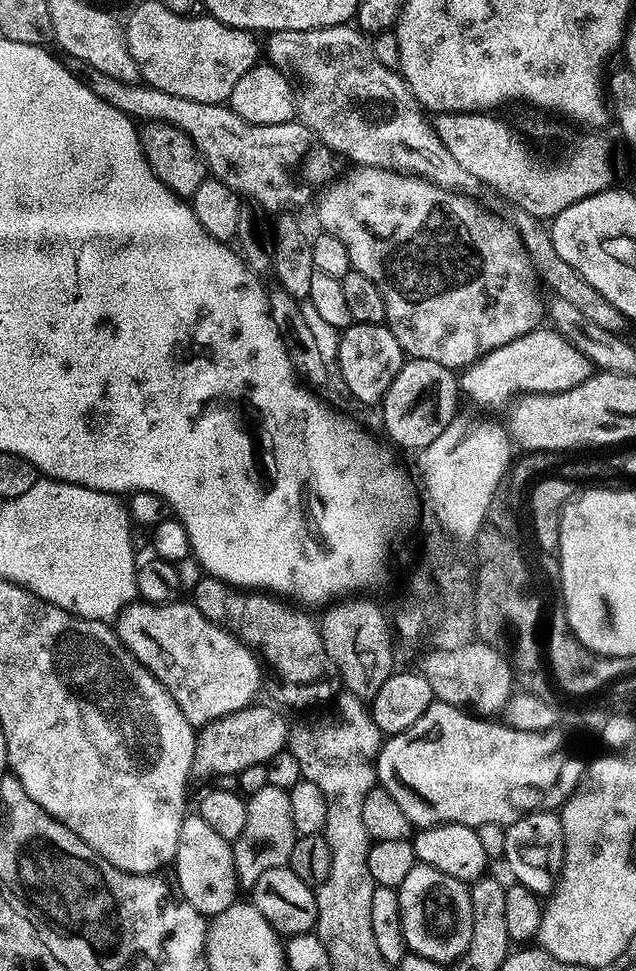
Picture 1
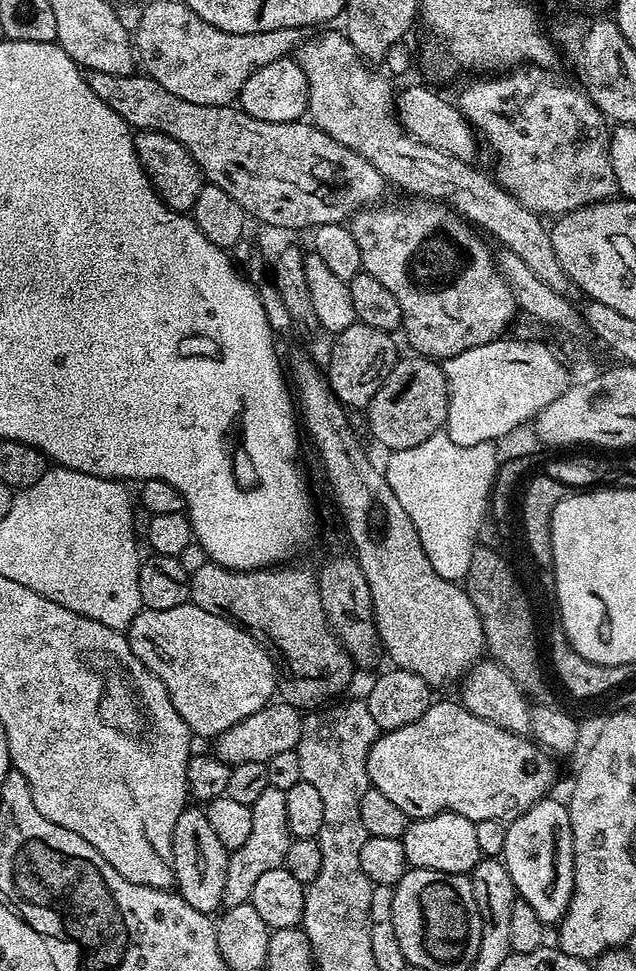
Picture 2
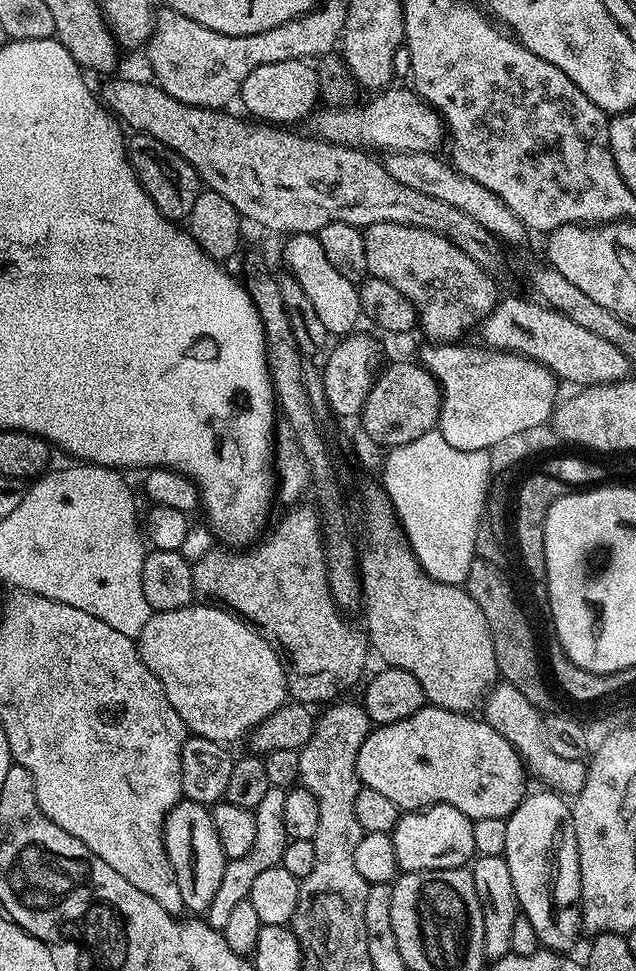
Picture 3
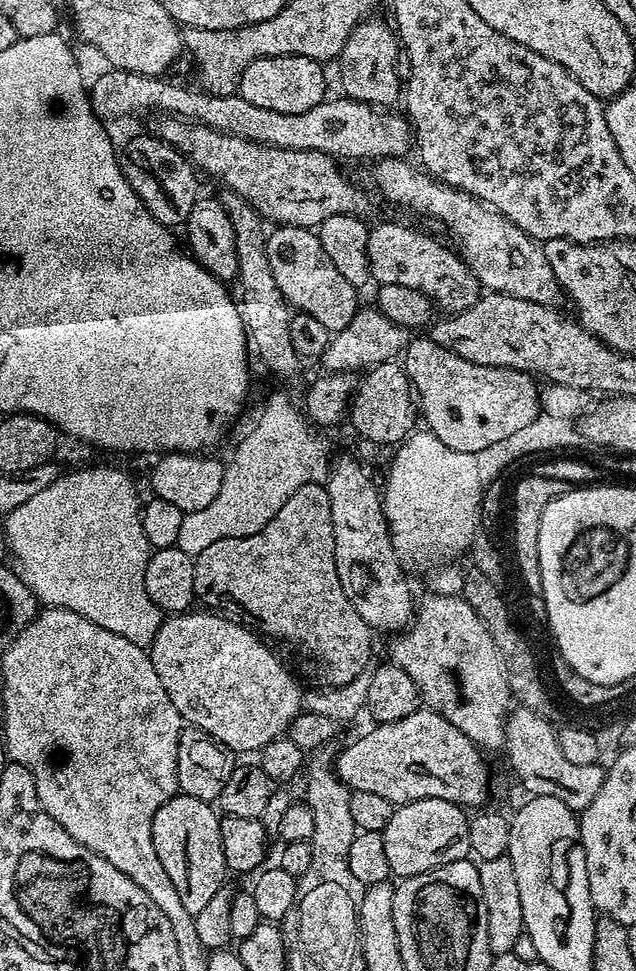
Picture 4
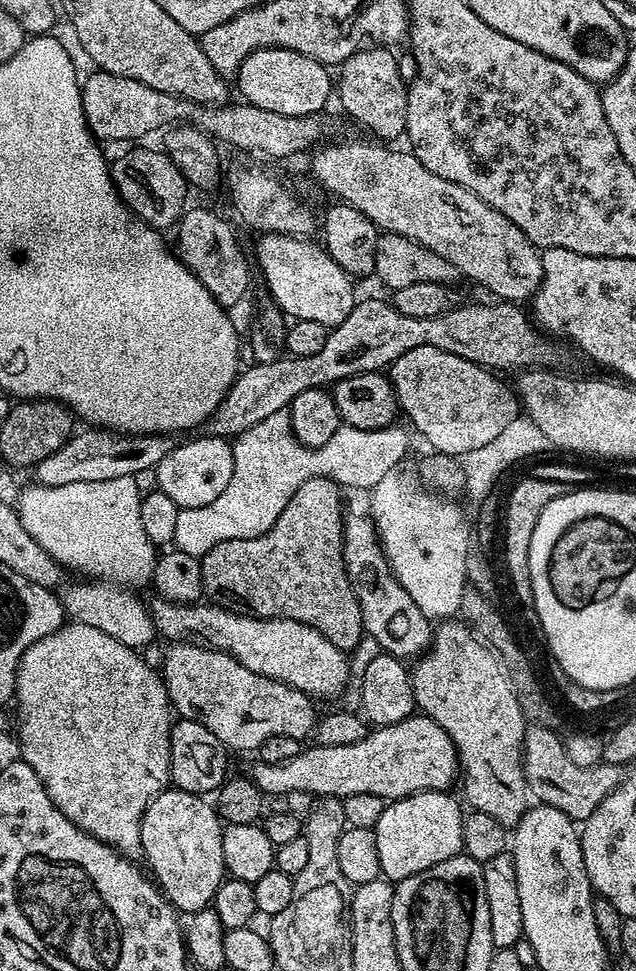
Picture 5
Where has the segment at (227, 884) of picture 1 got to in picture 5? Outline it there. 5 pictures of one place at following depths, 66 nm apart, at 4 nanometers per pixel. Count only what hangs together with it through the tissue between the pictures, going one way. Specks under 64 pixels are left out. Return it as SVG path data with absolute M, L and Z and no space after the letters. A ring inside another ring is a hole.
M172 786L159 792L148 803L140 829L143 859L148 859L151 875L168 903L180 914L201 912L209 907L226 879L222 858L222 821L216 815L215 807L205 797Z

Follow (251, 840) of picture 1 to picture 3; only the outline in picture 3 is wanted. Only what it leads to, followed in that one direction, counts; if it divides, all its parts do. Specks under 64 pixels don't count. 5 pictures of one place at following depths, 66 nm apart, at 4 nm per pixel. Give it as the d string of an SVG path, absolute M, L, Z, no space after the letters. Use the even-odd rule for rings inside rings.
M268 788L266 794L262 797L262 802L258 802L258 806L254 810L256 817L254 818L256 836L254 837L254 847L249 853L244 854L242 858L237 860L229 860L224 865L224 873L222 874L222 882L218 882L218 891L214 894L210 906L206 913L206 923L211 928L223 930L226 921L230 918L230 913L234 911L238 902L248 899L250 894L250 886L254 886L258 874L262 874L266 870L277 867L279 865L282 854L286 850L289 838L286 834L286 826L282 819L285 789Z

